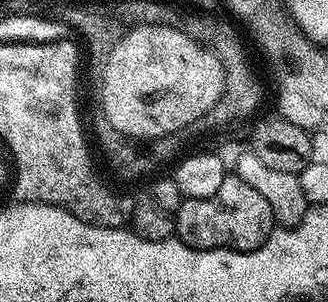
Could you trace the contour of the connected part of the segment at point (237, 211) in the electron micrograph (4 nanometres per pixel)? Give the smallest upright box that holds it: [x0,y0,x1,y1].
[174,175,274,253]

